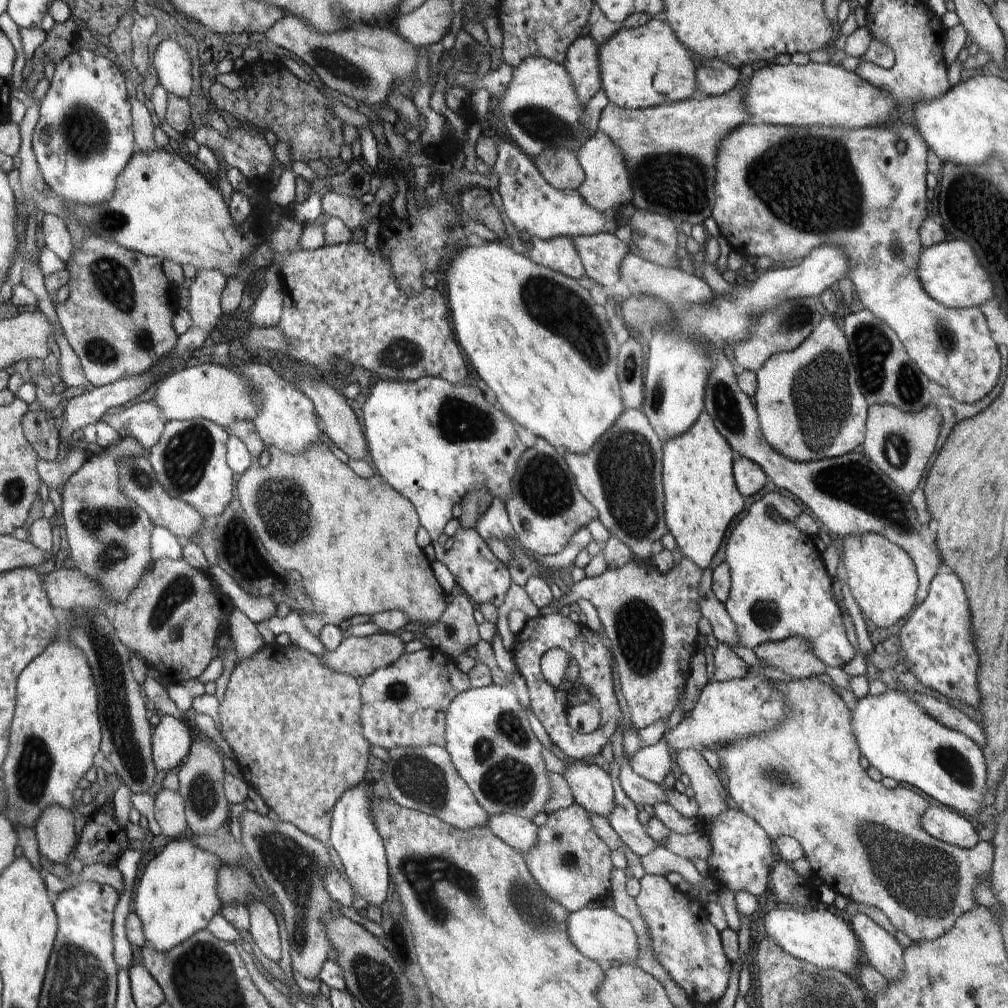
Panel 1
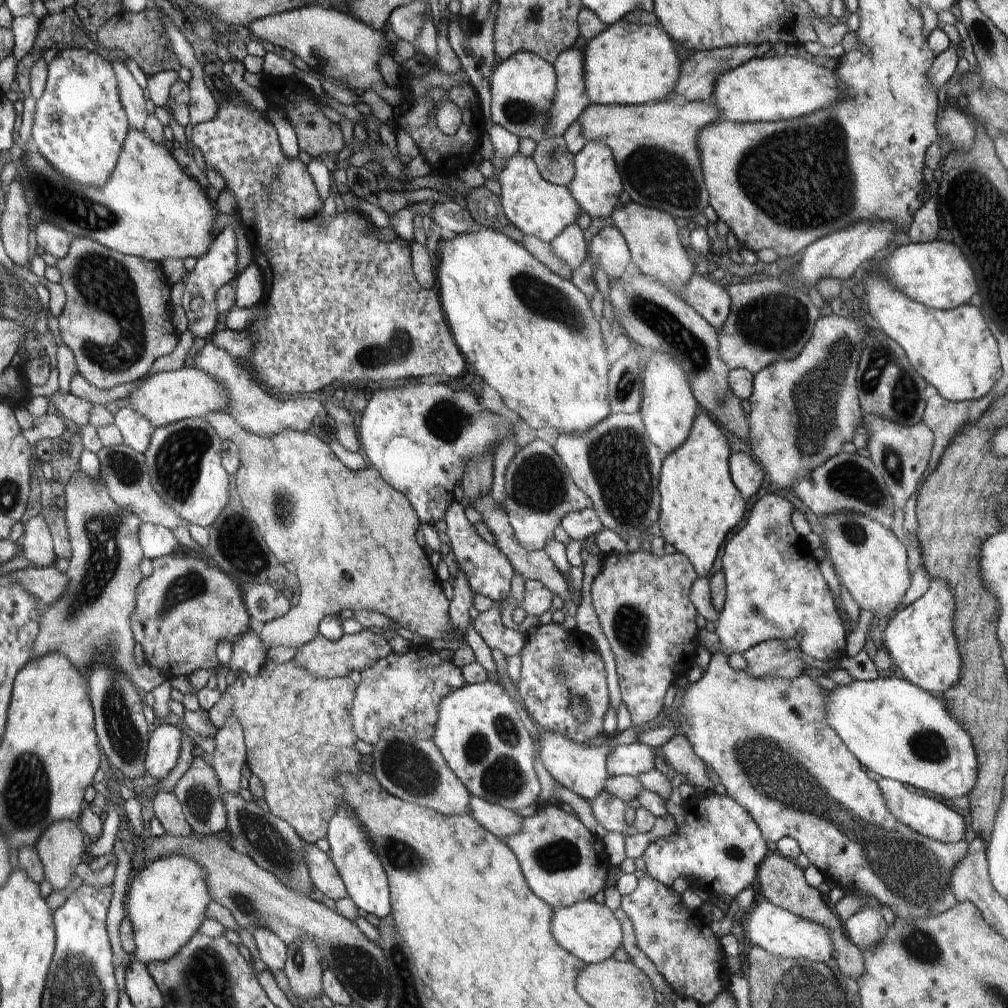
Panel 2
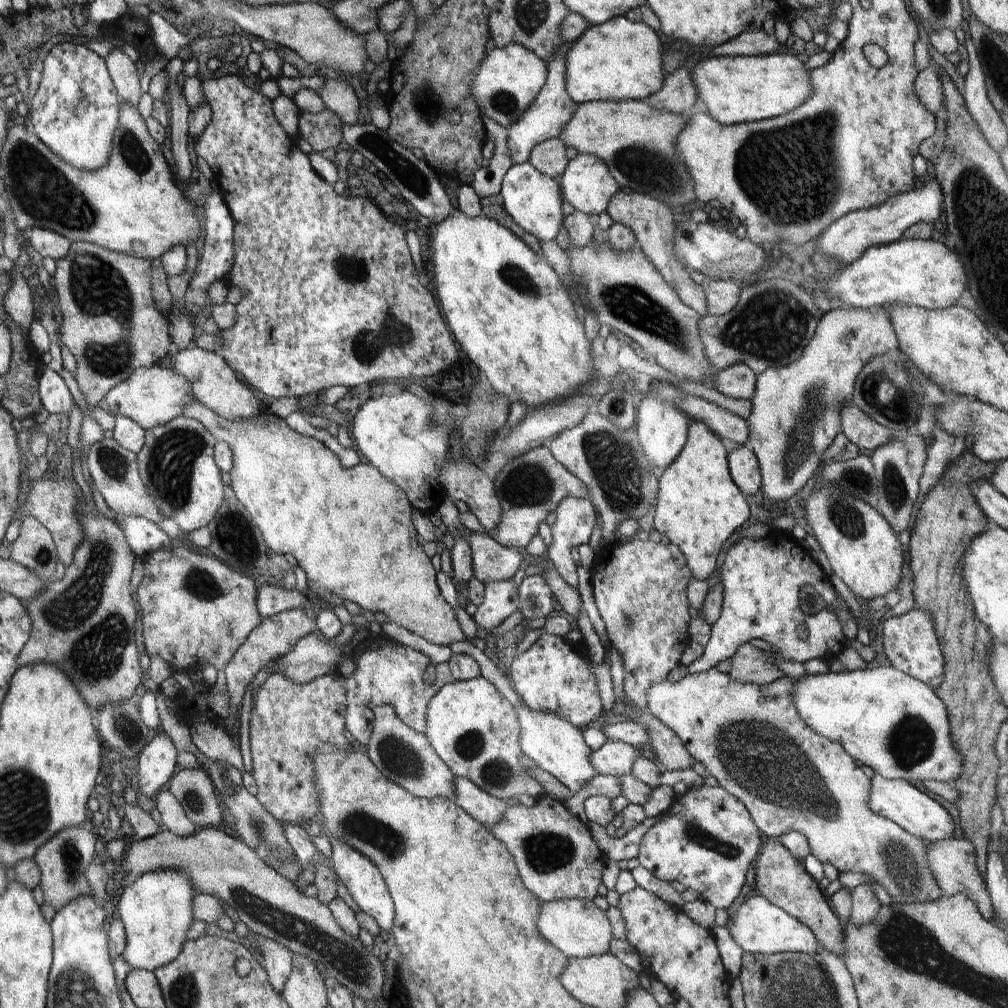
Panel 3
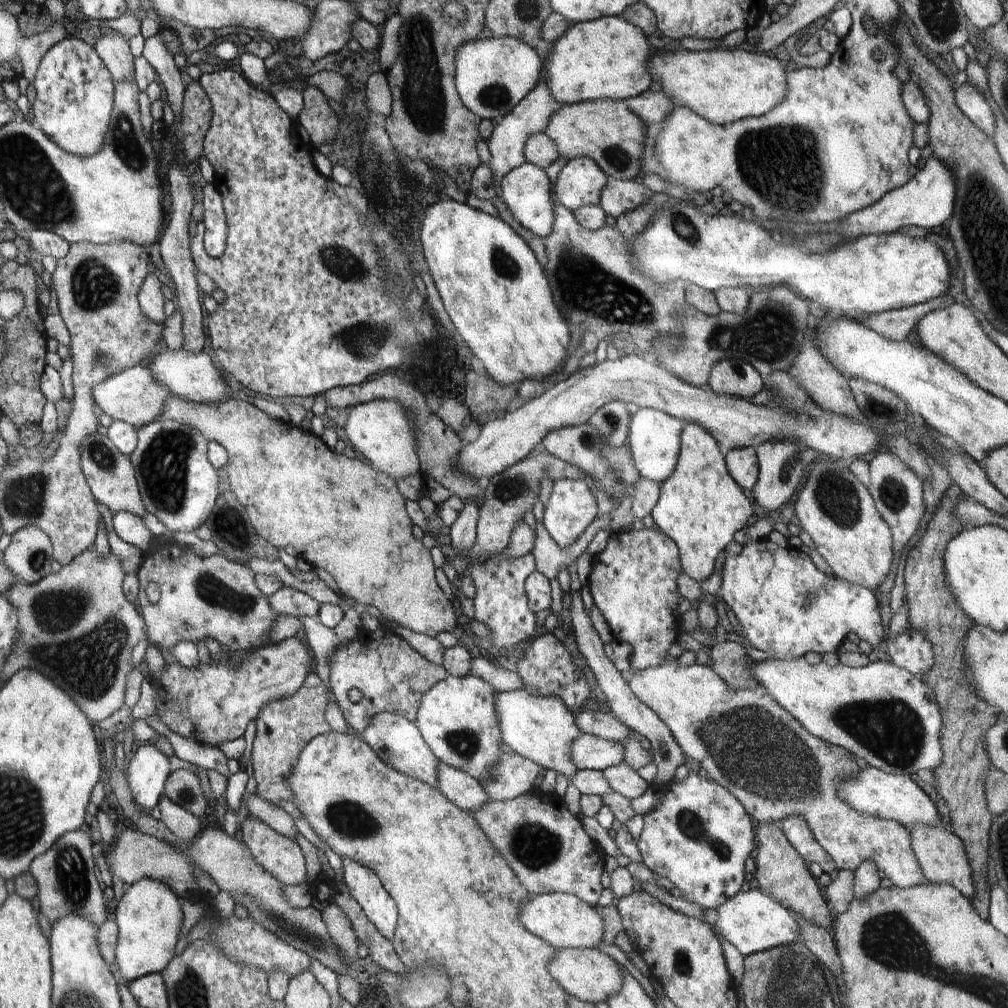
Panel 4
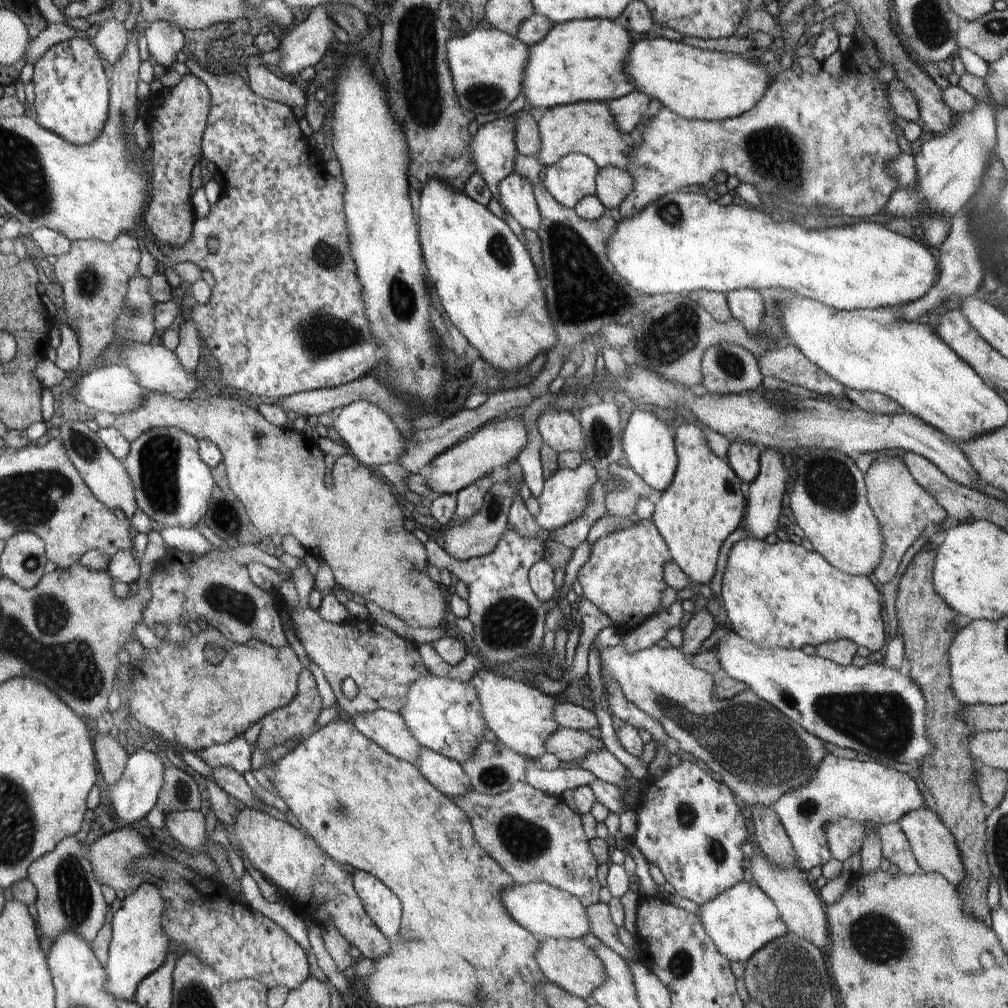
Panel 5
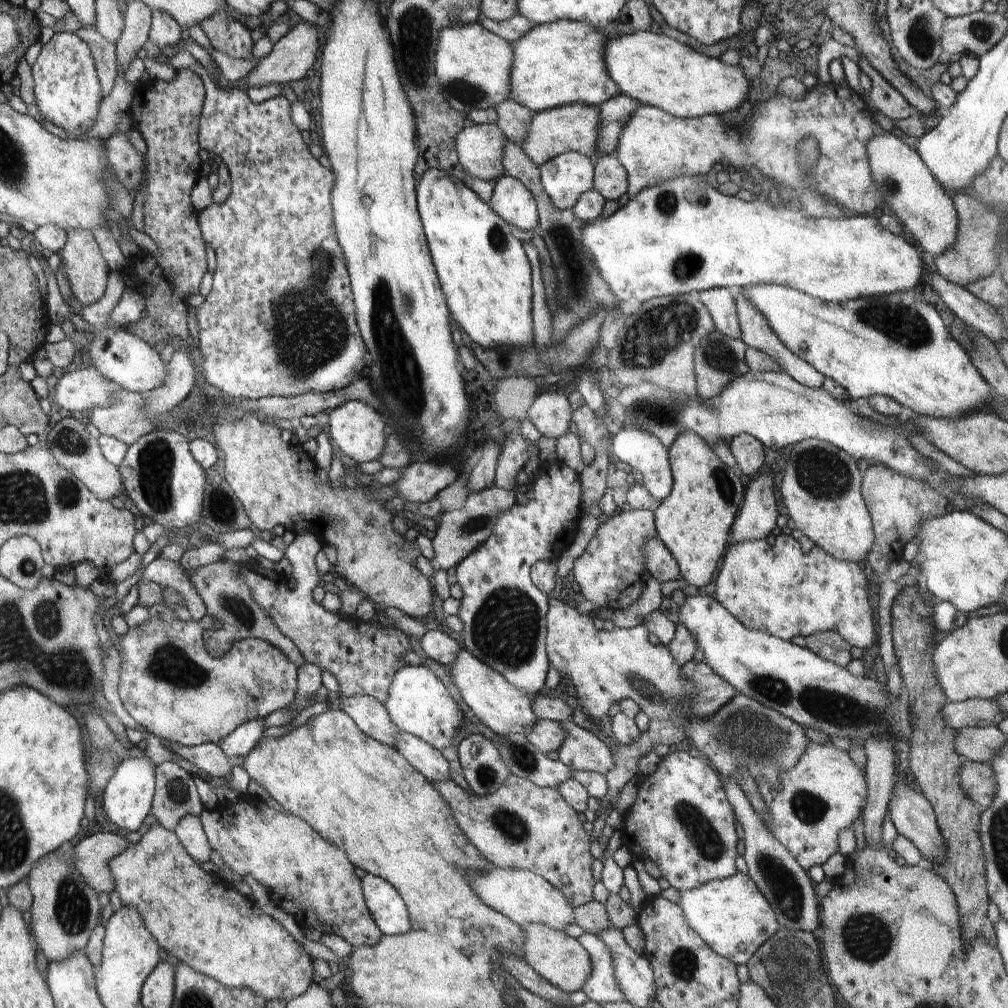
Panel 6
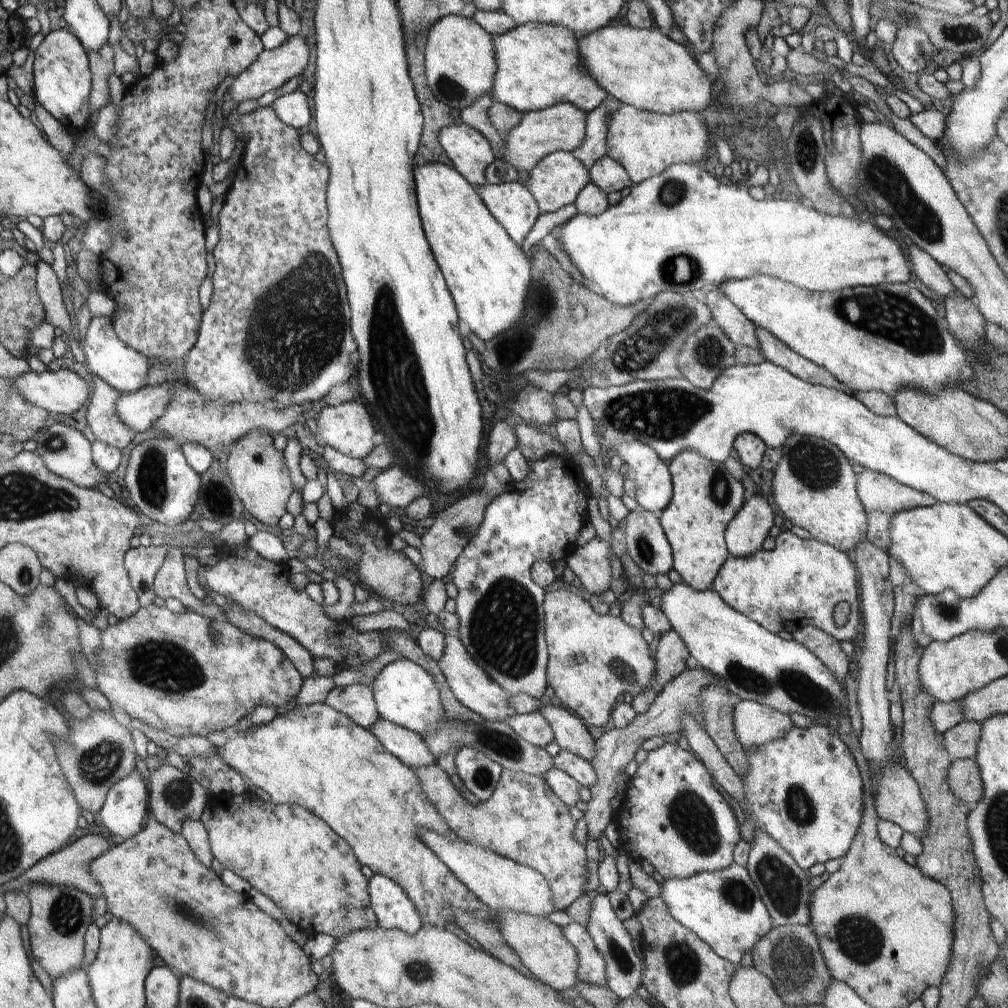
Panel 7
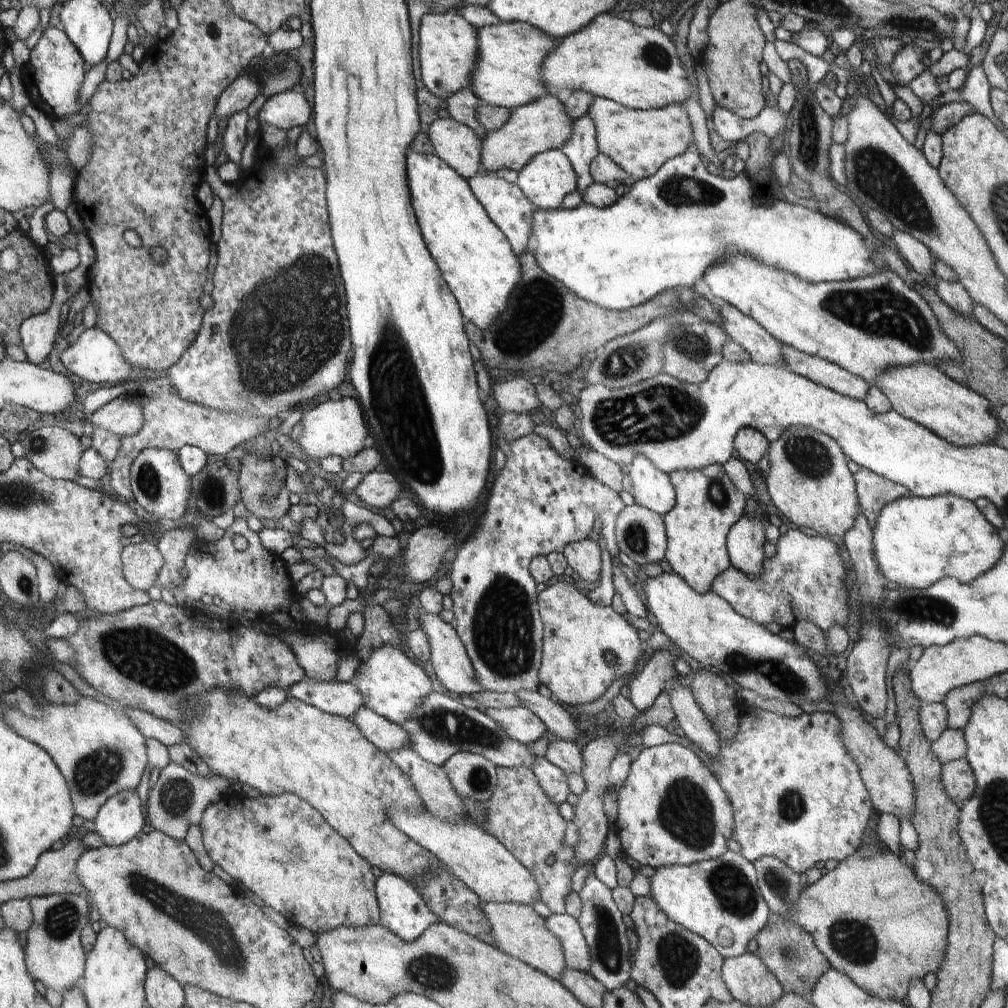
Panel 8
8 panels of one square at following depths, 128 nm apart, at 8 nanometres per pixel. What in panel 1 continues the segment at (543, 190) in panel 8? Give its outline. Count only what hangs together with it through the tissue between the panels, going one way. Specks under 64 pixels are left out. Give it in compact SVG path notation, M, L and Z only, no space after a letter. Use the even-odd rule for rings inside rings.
M598 129L595 134L591 135L590 140L578 150L577 160L584 172L584 182L577 190L588 206L598 212L606 213L606 210L632 204L632 184L630 184L630 178L626 172L626 162L624 162L620 148L612 142L610 136L606 136Z

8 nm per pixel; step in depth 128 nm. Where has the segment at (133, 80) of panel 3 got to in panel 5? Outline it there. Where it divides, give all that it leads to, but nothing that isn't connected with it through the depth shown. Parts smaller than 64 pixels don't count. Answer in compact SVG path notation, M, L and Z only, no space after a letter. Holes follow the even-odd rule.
M108 20L99 25L94 36L94 48L111 65L116 64L128 46L130 35L126 32L124 23L118 20Z

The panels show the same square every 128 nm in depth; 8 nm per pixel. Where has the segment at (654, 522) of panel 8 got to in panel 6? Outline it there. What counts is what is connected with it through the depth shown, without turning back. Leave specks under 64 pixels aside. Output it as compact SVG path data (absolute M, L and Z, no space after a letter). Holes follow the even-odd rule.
M658 535L654 538L646 538L644 548L642 548L642 556L644 556L646 570L660 583L678 580L681 577L674 556L668 552Z

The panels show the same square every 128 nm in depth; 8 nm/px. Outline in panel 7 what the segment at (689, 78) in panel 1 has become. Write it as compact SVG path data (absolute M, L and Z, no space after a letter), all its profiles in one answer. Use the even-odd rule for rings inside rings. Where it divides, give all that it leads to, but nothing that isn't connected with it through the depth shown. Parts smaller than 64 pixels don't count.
M540 23L519 24L502 36L492 35L496 72L491 96L522 113L554 104L568 103L582 112L592 112L609 97L583 70L578 56L579 35L566 26Z

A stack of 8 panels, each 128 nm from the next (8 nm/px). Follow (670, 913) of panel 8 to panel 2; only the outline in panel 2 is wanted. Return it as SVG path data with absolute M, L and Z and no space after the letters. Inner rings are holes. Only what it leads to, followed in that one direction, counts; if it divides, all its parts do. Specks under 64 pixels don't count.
M769 901L758 902L755 905L749 912L746 912L741 920L750 946L762 948L774 957L804 958L833 966L833 945L831 944L830 934L824 926L795 916L789 911L776 907Z

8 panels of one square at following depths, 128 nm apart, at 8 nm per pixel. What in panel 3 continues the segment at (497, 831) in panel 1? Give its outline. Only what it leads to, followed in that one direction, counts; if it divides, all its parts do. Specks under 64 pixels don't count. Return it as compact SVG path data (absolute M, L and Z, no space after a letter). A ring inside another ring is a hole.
M454 777L454 796L456 796L455 803L486 828L502 820L509 803L486 794L467 778Z

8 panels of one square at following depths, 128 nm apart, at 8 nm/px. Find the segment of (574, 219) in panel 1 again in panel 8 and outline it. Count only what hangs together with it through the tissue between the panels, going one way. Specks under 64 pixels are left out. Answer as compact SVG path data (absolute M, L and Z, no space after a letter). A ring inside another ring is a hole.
M480 172L474 178L467 180L476 200L482 204L490 220L498 226L508 239L516 255L527 250L528 240L530 238L530 228L532 228L532 216L536 208L529 198L520 190L516 183L508 182L503 178L494 178L488 176L485 172Z

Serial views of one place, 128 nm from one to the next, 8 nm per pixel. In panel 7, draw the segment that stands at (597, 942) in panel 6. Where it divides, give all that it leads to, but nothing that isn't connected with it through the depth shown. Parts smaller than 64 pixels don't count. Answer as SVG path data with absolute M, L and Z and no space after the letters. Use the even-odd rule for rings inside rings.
M573 921L561 930L564 938L574 946L575 953L578 954L577 980L590 986L608 988L606 962L584 926Z

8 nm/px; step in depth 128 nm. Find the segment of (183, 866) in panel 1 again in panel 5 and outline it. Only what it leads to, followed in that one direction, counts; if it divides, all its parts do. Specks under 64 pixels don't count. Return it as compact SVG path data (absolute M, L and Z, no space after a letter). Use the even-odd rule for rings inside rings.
M143 882L138 888L129 892L122 900L122 905L112 917L112 940L110 940L108 964L106 970L106 992L118 1000L135 1002L138 984L156 972L165 962L172 949L170 940L162 930L164 900L154 883Z

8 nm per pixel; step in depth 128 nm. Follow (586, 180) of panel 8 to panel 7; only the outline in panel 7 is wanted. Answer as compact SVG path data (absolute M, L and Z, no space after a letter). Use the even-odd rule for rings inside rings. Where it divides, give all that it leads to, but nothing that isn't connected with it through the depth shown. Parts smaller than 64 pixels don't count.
M610 98L587 113L584 140L574 152L571 152L574 158L578 158L586 166L586 170L590 170L594 162L607 154L606 138L608 138L610 114L620 106L622 106L620 100Z

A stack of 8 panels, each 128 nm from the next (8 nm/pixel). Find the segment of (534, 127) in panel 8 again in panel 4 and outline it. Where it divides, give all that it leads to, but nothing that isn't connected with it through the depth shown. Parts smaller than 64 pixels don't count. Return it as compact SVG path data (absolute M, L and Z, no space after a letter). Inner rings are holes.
M598 99L578 104L563 104L560 110L550 118L548 128L545 133L552 142L560 158L568 160L578 157L590 157L605 172L607 176L616 178L616 180L637 180L642 173L642 158L645 150L646 122L628 108L626 100Z

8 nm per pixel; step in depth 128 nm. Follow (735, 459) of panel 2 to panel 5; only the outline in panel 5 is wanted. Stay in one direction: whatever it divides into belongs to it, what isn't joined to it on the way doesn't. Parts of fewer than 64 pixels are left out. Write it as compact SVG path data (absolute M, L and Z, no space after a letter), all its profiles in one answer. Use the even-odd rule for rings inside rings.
M747 442L731 444L728 450L728 464L741 481L754 482L760 468L761 447Z

